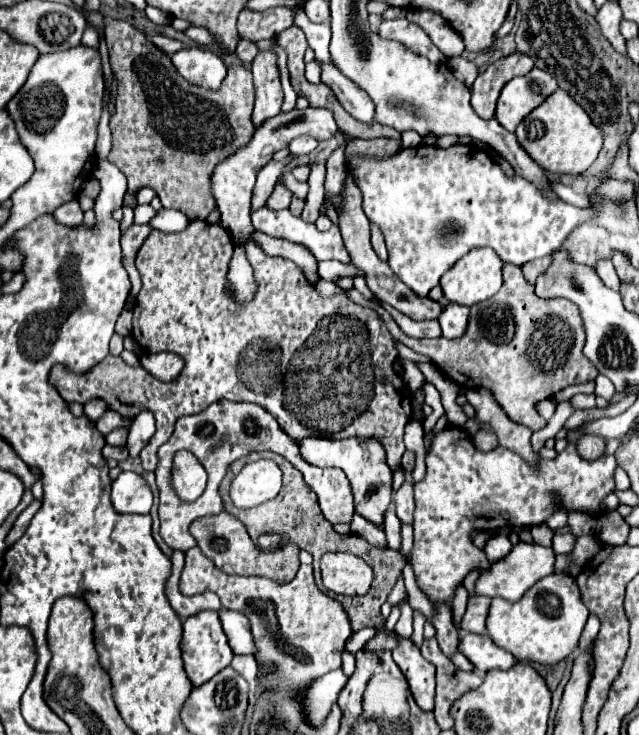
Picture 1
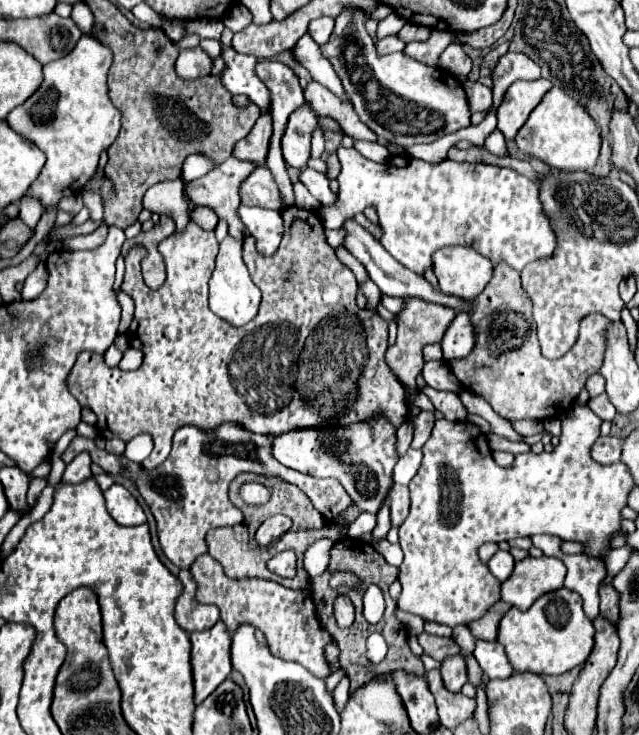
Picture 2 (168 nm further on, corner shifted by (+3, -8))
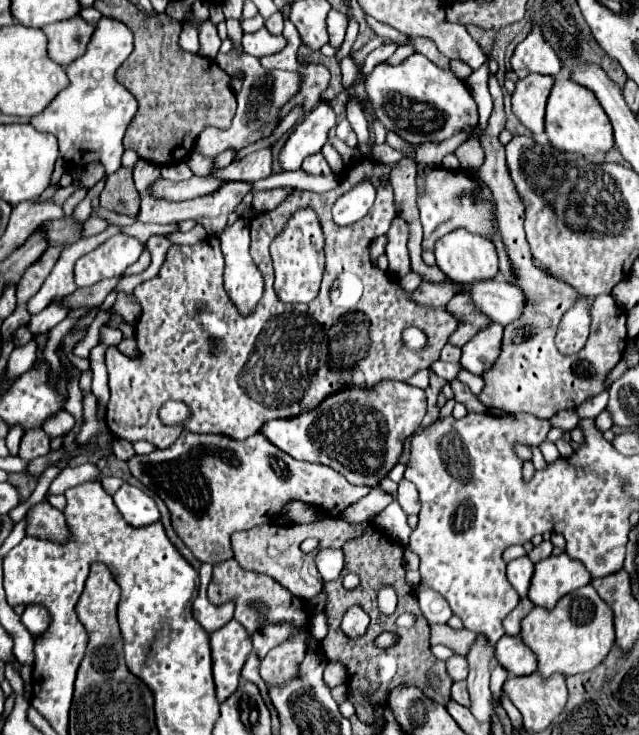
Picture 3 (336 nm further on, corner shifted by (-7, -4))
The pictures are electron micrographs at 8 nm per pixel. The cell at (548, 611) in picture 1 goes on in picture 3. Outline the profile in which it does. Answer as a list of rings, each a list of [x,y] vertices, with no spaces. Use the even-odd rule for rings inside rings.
[[[583,586],[567,596],[563,596],[553,610],[545,610],[535,606],[523,618],[521,638],[535,652],[539,662],[539,672],[543,676],[551,676],[555,672],[571,676],[589,672],[603,662],[615,644],[615,626],[611,608],[599,598],[595,588]]]

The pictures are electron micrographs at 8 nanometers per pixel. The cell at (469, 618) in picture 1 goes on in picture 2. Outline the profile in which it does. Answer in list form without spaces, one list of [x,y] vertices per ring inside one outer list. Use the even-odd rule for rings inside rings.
[[[505,602],[493,604],[493,608],[489,608],[489,612],[485,612],[485,616],[481,616],[481,620],[473,620],[473,624],[469,624],[471,634],[477,640],[495,640],[495,636],[497,636],[497,624],[499,624],[501,616],[509,608],[511,608],[511,604],[505,604]]]

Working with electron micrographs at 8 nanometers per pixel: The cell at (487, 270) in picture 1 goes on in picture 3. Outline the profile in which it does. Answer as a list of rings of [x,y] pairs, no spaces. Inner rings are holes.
[[[463,228],[449,232],[435,244],[433,250],[437,266],[455,282],[479,282],[495,278],[497,270],[497,252],[495,246],[483,238],[475,236]]]

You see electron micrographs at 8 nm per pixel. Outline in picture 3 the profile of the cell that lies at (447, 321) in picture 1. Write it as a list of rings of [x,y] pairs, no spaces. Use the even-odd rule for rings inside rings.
[[[491,324],[489,328],[481,330],[471,342],[467,342],[461,350],[461,364],[465,370],[483,376],[487,368],[495,364],[501,352],[501,340],[503,340],[503,326],[501,324]]]

